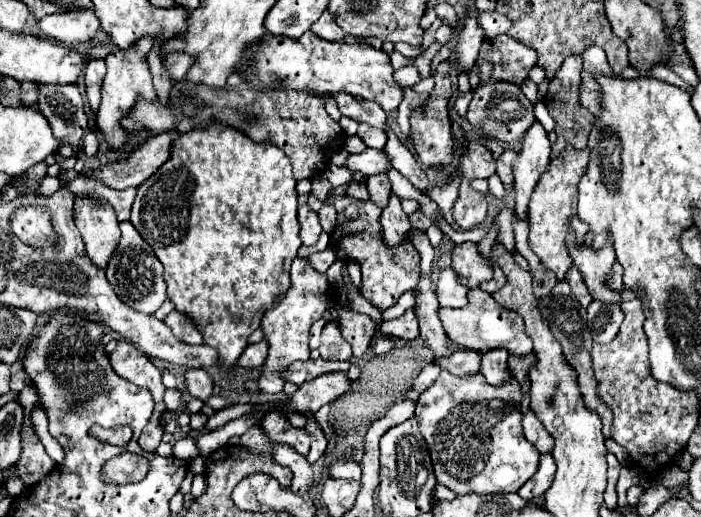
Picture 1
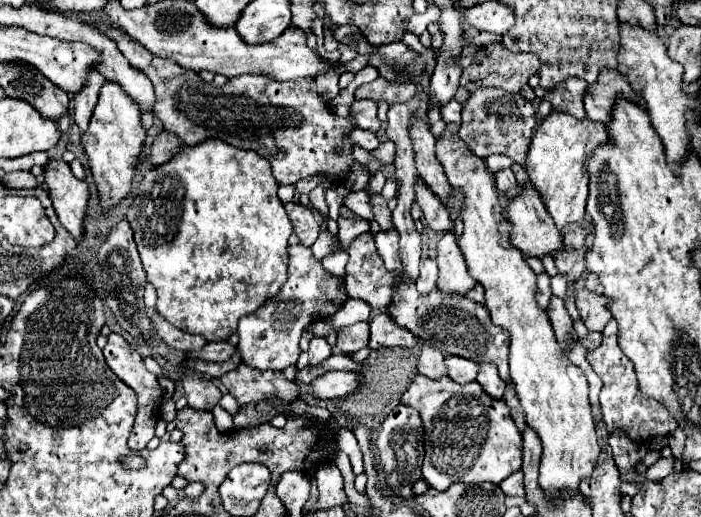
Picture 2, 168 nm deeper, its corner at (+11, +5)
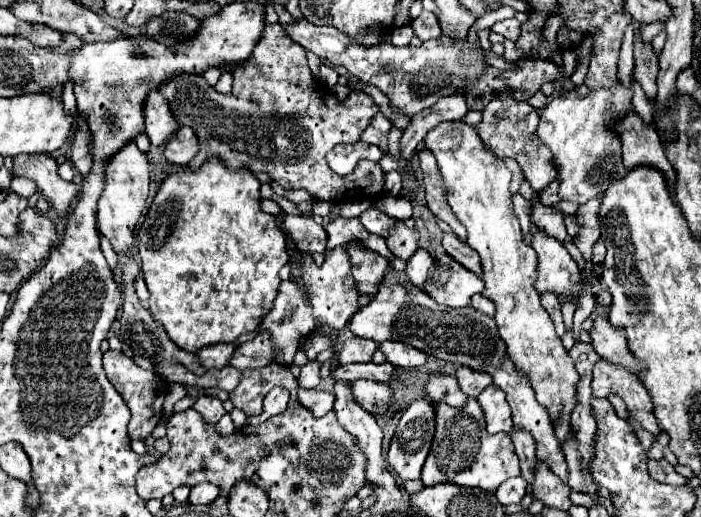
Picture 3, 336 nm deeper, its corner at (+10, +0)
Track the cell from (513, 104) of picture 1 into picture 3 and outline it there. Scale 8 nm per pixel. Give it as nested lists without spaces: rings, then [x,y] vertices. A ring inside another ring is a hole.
[[[492,100],[484,110],[482,110],[482,120],[476,126],[480,140],[498,156],[498,158],[514,158],[520,168],[524,178],[532,184],[536,192],[542,192],[554,178],[556,170],[552,168],[552,156],[550,150],[542,144],[536,136],[536,126],[538,126],[538,110],[532,108],[528,102],[516,102],[516,100]]]

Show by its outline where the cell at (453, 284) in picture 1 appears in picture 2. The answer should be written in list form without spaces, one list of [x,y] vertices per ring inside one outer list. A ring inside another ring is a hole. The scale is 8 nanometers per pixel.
[[[421,259],[419,277],[415,281],[417,291],[421,295],[427,295],[429,291],[435,291],[437,289],[435,281],[437,281],[437,263],[435,263],[435,259]]]

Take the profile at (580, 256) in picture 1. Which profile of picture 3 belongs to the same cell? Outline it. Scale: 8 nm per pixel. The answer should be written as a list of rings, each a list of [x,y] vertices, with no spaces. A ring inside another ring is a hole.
[[[596,314],[594,324],[590,328],[590,338],[592,338],[592,346],[598,352],[600,358],[612,360],[614,364],[626,366],[630,372],[638,374],[638,370],[642,368],[642,364],[638,362],[638,358],[630,352],[628,342],[626,342],[626,330],[612,326],[608,316],[604,314]]]

